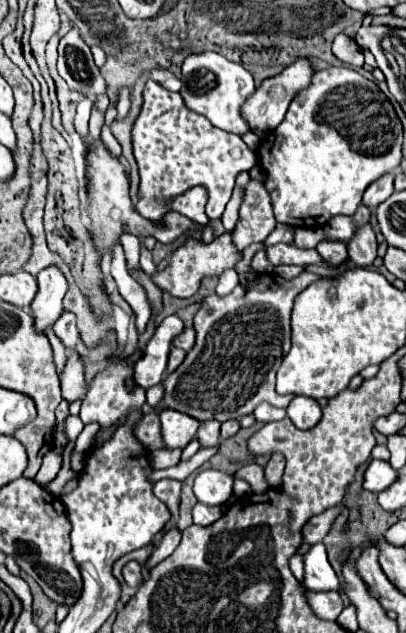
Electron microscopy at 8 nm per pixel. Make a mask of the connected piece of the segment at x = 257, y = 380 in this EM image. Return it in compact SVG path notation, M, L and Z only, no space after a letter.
M304 271L290 281L276 273L262 273L260 283L246 291L242 285L238 285L226 297L218 297L216 293L206 295L202 301L202 307L194 315L196 343L186 353L180 367L176 371L168 373L166 379L162 381L164 397L156 405L156 409L158 411L174 409L174 411L190 415L198 421L216 419L216 421L224 423L228 419L240 419L244 415L250 415L254 411L254 407L262 401L266 401L274 407L286 407L294 399L294 395L278 395L274 385L276 385L276 371L290 349L292 303L300 291L304 291L312 281L318 281L318 279L320 279L320 275L310 273L310 271Z

